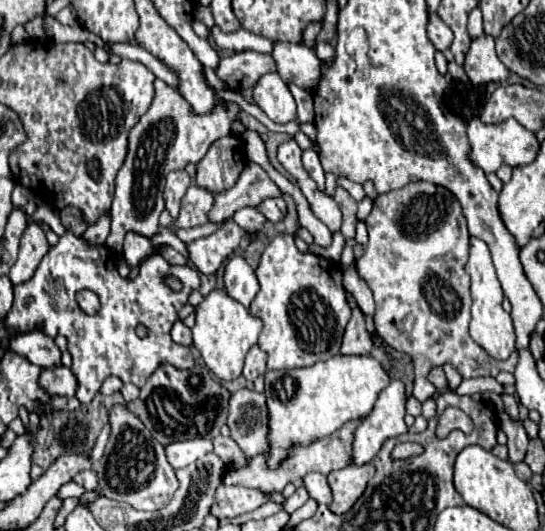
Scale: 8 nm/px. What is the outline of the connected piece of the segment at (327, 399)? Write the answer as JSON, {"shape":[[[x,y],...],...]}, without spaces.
{"shape":[[[336,354],[326,362],[318,362],[306,368],[294,368],[294,370],[278,370],[278,372],[266,372],[266,398],[268,398],[268,410],[270,410],[270,468],[276,468],[284,458],[286,452],[290,452],[290,444],[308,444],[310,440],[328,436],[330,432],[338,430],[348,420],[366,418],[378,394],[392,382],[392,376],[388,370],[370,354],[366,356],[342,356]]]}

